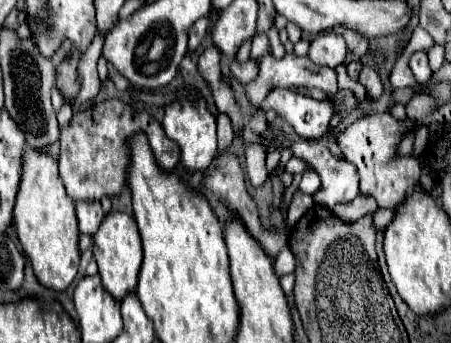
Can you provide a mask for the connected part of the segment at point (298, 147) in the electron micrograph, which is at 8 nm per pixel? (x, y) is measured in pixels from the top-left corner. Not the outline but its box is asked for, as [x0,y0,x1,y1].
[292,140,358,208]

